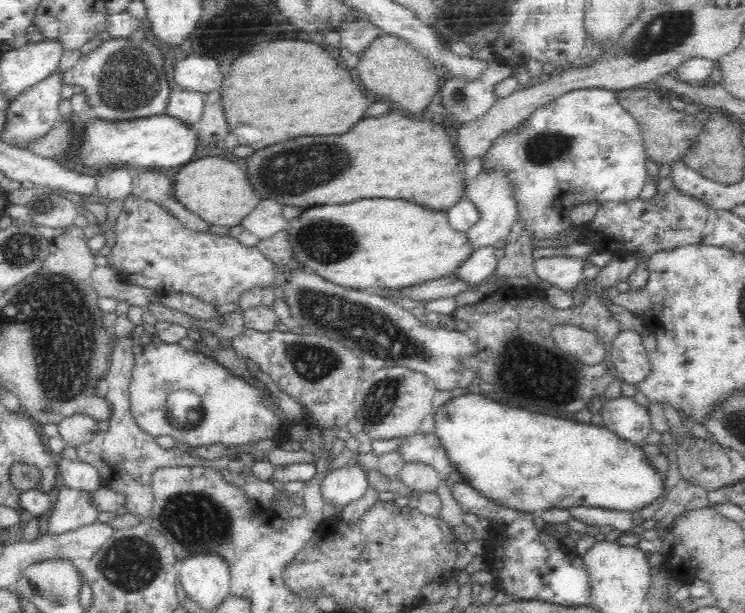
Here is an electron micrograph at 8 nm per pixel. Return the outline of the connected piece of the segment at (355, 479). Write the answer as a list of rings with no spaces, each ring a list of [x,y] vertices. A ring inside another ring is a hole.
[[[344,466],[326,473],[321,482],[321,494],[334,507],[344,507],[359,500],[369,488],[367,472],[363,466]]]

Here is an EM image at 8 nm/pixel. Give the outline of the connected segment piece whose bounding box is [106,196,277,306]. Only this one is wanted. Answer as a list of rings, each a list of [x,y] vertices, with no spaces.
[[[128,196],[116,218],[116,241],[106,256],[106,266],[118,269],[128,284],[150,288],[160,296],[167,293],[192,294],[216,305],[234,302],[252,287],[270,285],[275,290],[274,264],[258,247],[247,247],[231,236],[197,232],[182,225],[158,202]]]

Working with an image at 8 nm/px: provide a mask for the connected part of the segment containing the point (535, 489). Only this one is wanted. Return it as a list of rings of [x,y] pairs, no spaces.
[[[480,394],[451,398],[433,413],[436,421],[434,434],[446,450],[453,469],[489,500],[507,508],[534,514],[551,508],[578,506],[629,512],[640,511],[665,494],[665,476],[661,476],[651,464],[642,446],[620,438],[607,426],[532,414]]]

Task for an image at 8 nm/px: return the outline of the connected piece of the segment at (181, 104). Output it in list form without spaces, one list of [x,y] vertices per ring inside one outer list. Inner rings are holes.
[[[173,84],[166,114],[184,120],[184,123],[198,127],[204,112],[205,95],[194,90],[183,90],[179,84]]]

